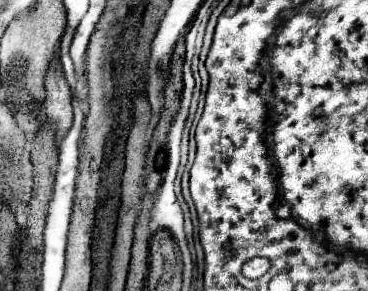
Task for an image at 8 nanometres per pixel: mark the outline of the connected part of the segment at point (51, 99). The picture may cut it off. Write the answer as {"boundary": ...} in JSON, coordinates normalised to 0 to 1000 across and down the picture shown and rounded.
{"boundary":[[[144,199],[144,227],[133,227],[133,254],[122,261],[122,392],[155,426],[155,481],[177,467],[193,440],[198,378],[193,378],[193,309],[171,261],[160,199]]]}

